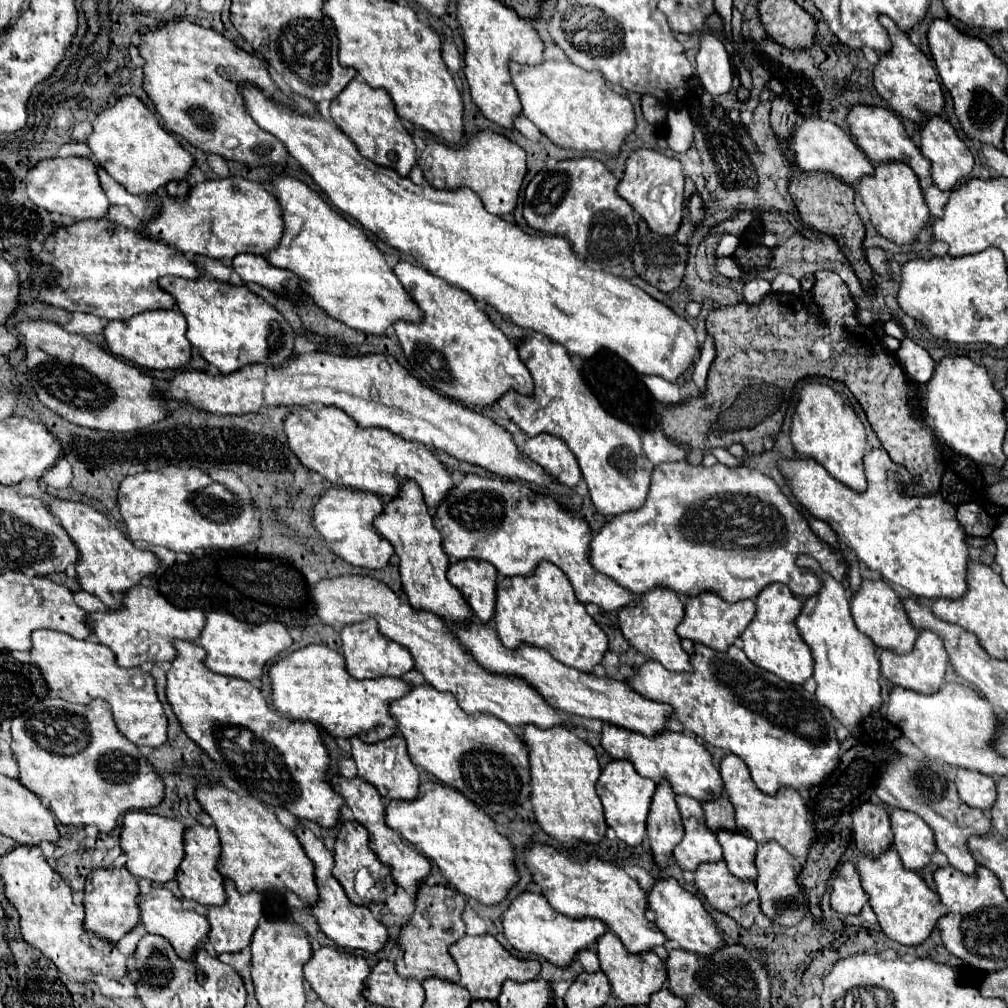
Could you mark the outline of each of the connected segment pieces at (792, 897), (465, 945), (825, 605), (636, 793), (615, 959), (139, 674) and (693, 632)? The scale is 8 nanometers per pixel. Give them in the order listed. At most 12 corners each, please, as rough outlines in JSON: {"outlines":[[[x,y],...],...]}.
{"outlines":[[[769,840],[757,848],[761,910],[773,924],[805,916],[801,864]],[[489,934],[449,946],[473,1000],[495,1002],[503,980],[529,982],[539,960]],[[811,556],[821,590],[795,620],[817,700],[853,736],[881,708],[875,644],[843,584]],[[627,760],[597,780],[607,826],[629,846],[645,838],[655,786]],[[613,932],[597,954],[625,1006],[647,1004],[667,972],[651,950],[629,954]],[[55,630],[31,634],[31,664],[71,704],[109,702],[139,746],[167,740],[151,674]],[[687,596],[677,634],[719,652],[755,616],[753,600]]]}

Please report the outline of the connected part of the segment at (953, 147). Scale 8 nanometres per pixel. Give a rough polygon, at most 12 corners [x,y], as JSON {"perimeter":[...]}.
{"perimeter":[[941,116],[921,126],[919,150],[933,184],[951,190],[973,156]]}

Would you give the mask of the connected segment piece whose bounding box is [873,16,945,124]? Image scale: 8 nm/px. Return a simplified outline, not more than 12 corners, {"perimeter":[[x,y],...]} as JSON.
{"perimeter":[[893,24],[875,90],[897,114],[921,124],[945,104],[931,60]]}

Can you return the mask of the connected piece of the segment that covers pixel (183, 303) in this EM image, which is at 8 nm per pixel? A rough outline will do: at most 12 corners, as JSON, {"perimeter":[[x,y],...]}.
{"perimeter":[[163,276],[187,340],[221,374],[295,352],[247,286]]}

